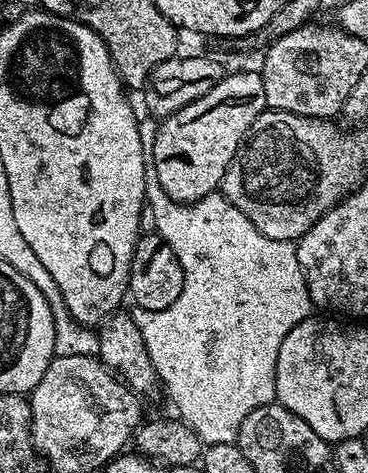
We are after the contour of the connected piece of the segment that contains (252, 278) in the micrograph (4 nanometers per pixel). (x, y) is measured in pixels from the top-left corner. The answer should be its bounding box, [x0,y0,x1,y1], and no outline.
[134,179,313,446]

